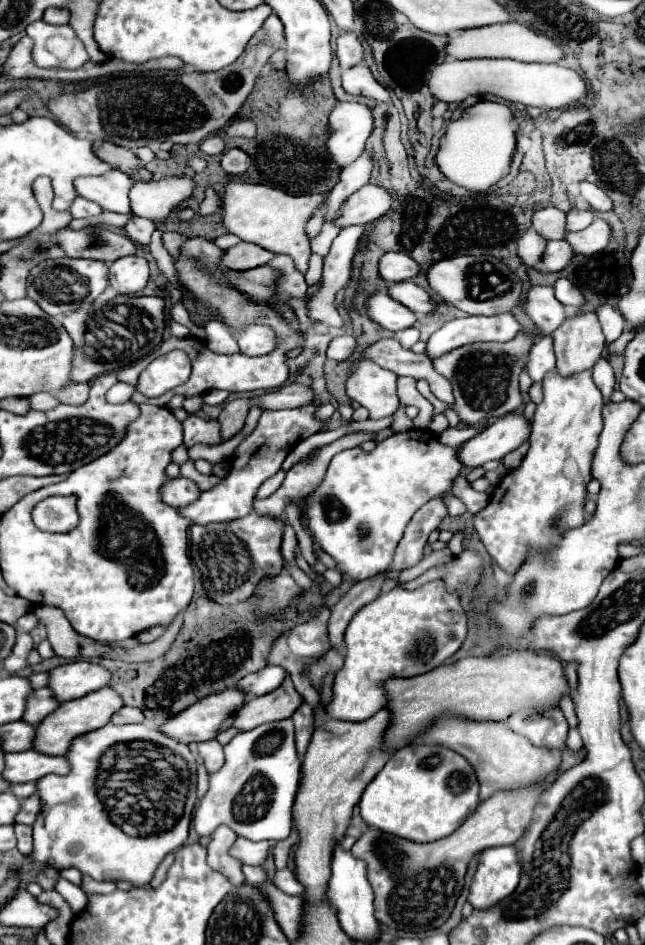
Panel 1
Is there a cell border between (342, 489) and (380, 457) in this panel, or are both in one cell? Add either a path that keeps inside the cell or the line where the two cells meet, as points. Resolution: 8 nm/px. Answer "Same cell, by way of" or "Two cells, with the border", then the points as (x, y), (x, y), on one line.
Same cell, by way of (347, 496), (382, 483)

